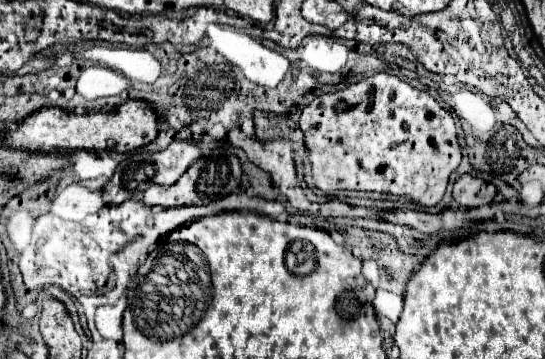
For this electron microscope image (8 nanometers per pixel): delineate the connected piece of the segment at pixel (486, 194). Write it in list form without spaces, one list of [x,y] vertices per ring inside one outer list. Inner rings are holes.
[[[463,175],[455,181],[453,185],[453,199],[457,201],[459,207],[471,209],[471,207],[483,207],[491,205],[497,189],[491,183],[485,183],[483,179]]]

